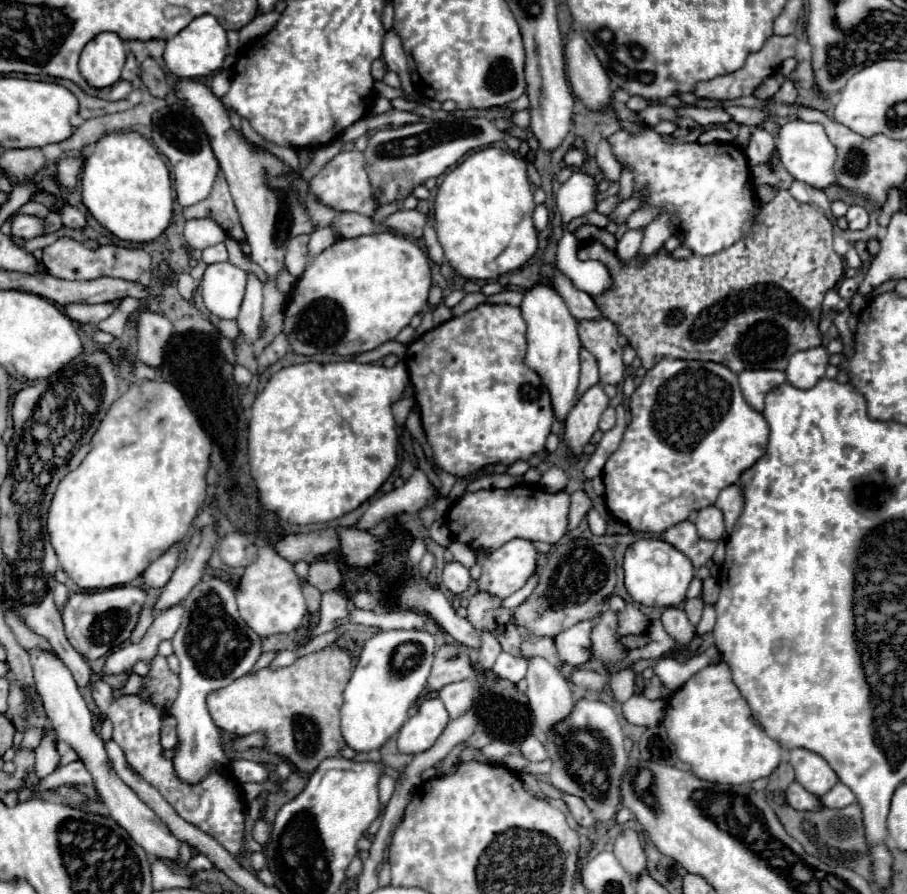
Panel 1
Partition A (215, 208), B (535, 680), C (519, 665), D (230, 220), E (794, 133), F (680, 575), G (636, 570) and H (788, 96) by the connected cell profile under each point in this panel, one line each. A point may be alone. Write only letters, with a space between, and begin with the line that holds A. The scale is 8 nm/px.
A D
B
C
E
F G
H

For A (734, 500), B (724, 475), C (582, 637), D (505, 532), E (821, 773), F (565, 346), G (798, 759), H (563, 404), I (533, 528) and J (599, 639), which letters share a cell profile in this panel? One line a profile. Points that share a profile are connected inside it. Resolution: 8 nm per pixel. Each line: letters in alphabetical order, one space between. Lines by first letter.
A
B
C
D I
E G
F H
J

